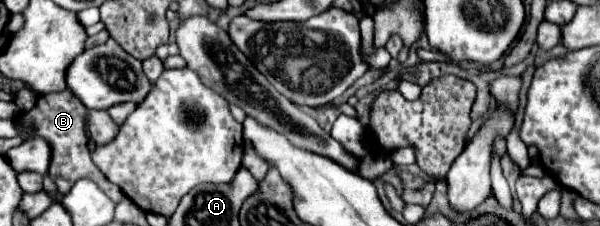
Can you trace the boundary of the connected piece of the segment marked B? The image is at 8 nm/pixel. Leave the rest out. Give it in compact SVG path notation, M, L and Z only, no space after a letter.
M64 90L64 92L56 92L56 94L44 94L38 98L34 110L22 114L22 122L24 124L32 124L36 126L32 136L40 136L44 140L50 142L52 146L52 162L50 162L50 178L54 180L54 184L58 186L60 194L66 194L72 188L72 182L80 180L80 178L88 178L92 182L96 182L96 186L114 202L120 202L124 198L122 190L112 184L92 162L92 158L88 156L88 136L86 136L86 128L84 128L84 120L86 120L86 106L74 96L74 92Z

